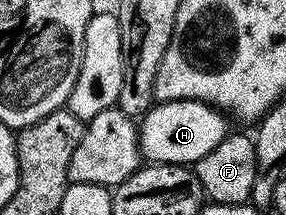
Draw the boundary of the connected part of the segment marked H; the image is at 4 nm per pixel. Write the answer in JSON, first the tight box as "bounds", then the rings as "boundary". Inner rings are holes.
{"bounds":[139,102,229,166],"boundary":[[[162,102],[153,105],[148,113],[139,119],[140,153],[149,163],[170,166],[188,166],[202,156],[214,152],[218,144],[228,137],[229,119],[215,106],[206,102]]]}

